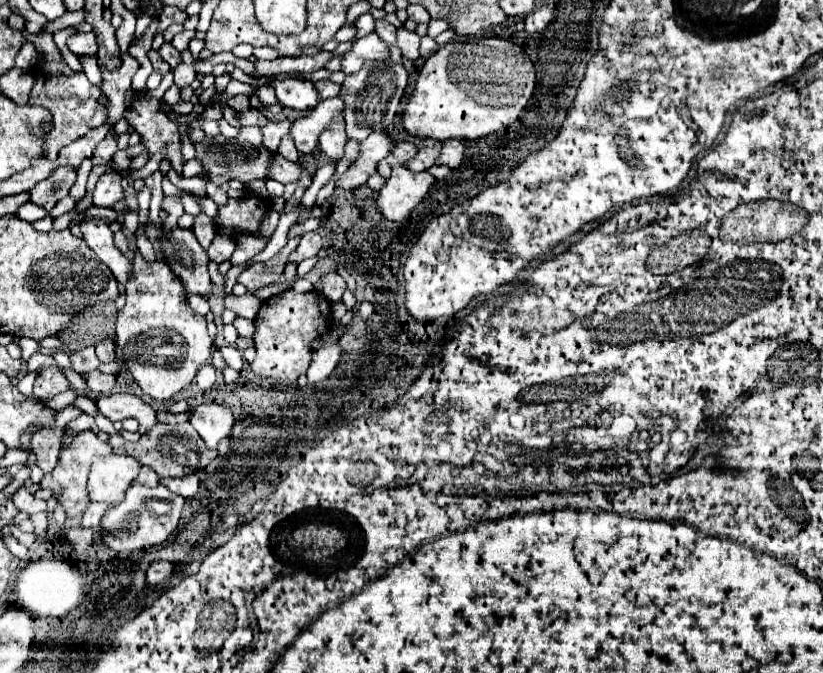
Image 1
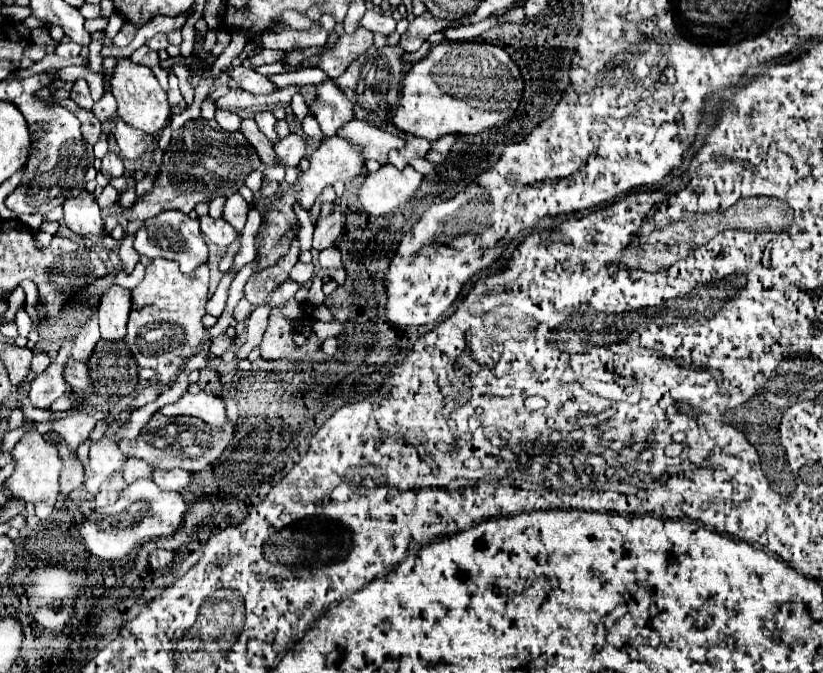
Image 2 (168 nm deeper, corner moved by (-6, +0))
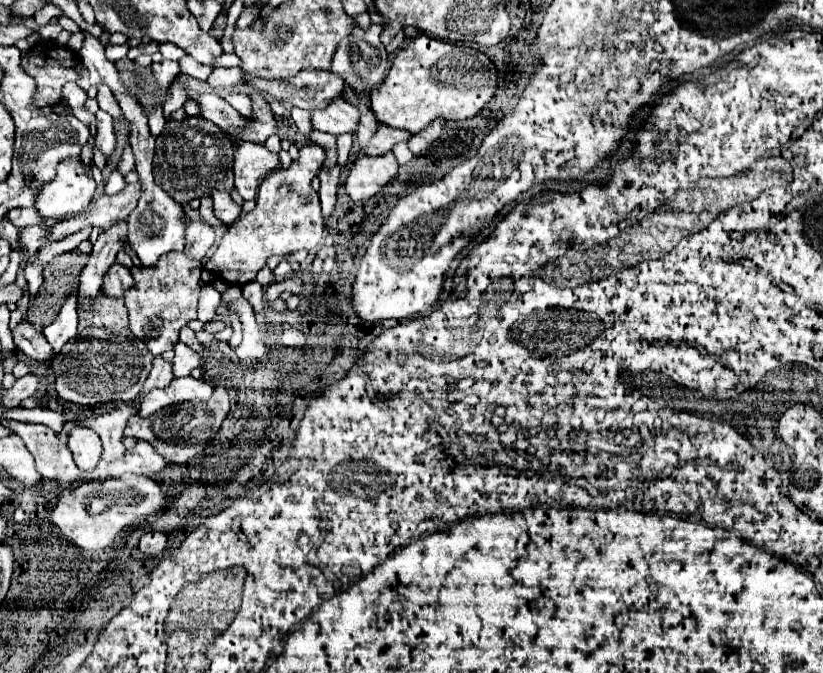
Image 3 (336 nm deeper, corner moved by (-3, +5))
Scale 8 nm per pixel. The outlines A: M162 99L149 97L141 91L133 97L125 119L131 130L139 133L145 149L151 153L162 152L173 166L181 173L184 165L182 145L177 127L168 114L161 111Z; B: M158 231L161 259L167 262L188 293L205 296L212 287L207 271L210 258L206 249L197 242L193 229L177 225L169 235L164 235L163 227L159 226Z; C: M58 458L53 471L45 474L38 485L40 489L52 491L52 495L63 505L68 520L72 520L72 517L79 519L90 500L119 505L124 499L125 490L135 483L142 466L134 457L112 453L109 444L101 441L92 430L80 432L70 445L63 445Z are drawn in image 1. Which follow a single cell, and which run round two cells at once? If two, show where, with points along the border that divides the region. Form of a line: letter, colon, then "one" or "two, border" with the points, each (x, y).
A: one
B: one
C: two, border (112, 453), (100, 455), (90, 464), (85, 486), (90, 499)

